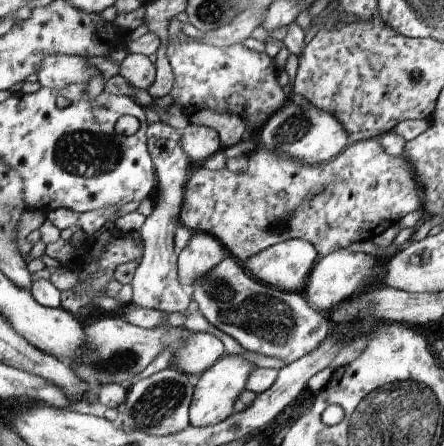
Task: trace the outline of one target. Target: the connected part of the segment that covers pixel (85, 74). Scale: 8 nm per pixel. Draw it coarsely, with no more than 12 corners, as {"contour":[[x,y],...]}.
{"contour":[[49,55],[37,71],[43,89],[88,84],[98,69],[81,55]]}

